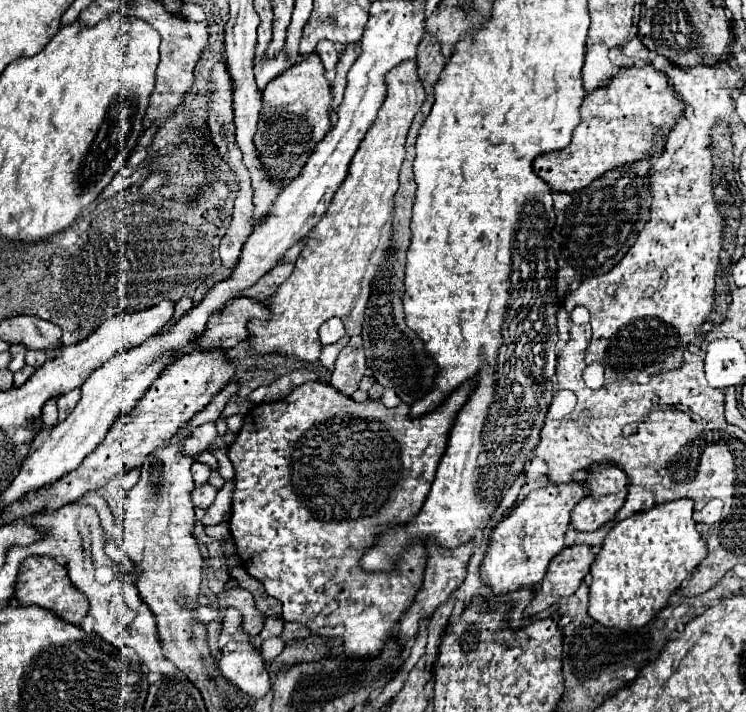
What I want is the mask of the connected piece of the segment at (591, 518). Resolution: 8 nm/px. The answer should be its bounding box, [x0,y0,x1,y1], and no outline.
[572,464,628,532]

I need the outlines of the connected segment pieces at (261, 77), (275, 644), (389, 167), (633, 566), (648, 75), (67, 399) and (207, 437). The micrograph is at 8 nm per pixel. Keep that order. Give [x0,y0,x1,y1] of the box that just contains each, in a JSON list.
[[254,50,290,90],[260,638,284,660],[248,60,424,362],[588,500,706,628],[534,64,684,192],[56,388,80,422],[182,422,218,460]]

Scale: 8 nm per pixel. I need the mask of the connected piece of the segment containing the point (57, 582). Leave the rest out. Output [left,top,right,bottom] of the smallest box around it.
[14,556,88,624]

